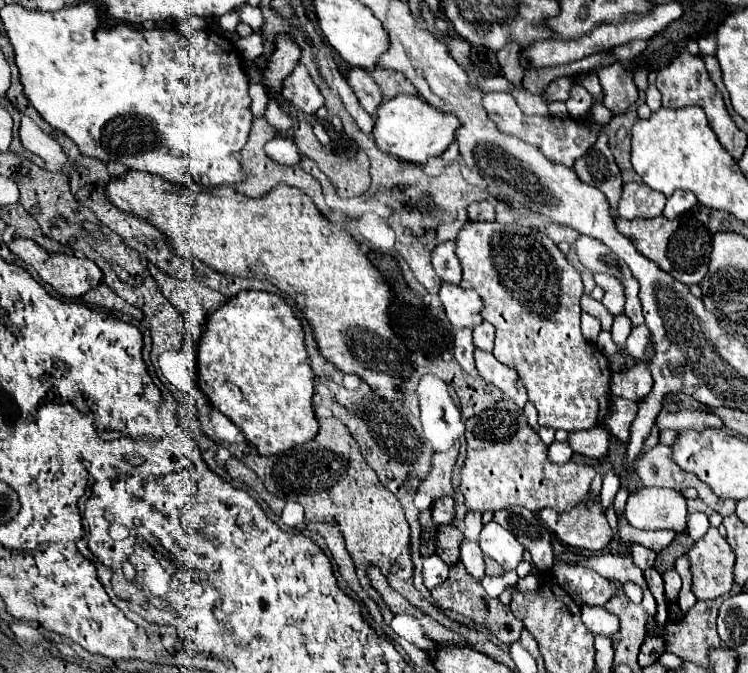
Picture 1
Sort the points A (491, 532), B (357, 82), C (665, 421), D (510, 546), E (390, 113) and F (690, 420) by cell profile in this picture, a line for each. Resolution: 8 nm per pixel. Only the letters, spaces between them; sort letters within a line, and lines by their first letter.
A D
B
C F
E

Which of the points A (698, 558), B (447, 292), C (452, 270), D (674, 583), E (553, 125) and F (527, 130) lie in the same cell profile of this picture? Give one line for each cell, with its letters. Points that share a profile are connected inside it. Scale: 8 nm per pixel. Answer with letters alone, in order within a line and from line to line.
A
B
C
D
E F

